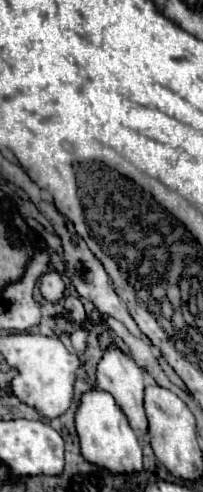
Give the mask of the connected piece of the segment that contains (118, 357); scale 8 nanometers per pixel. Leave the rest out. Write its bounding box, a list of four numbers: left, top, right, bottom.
[96,348,148,440]

